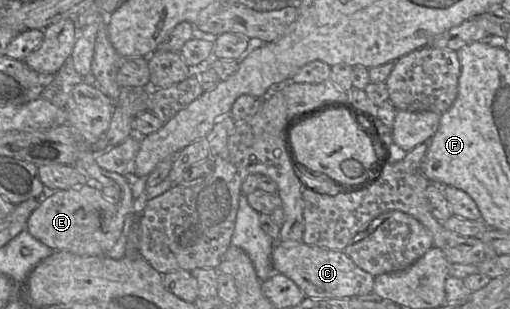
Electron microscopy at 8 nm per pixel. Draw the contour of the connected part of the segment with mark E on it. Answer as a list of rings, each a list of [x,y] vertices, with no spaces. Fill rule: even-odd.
[[[83,152],[74,166],[103,186],[116,187],[120,191],[120,201],[110,203],[101,191],[86,184],[67,190],[47,191],[30,215],[26,230],[54,251],[68,251],[79,256],[105,255],[118,241],[126,216],[137,215],[138,201],[133,198],[130,177],[102,169],[95,160],[97,154]]]

